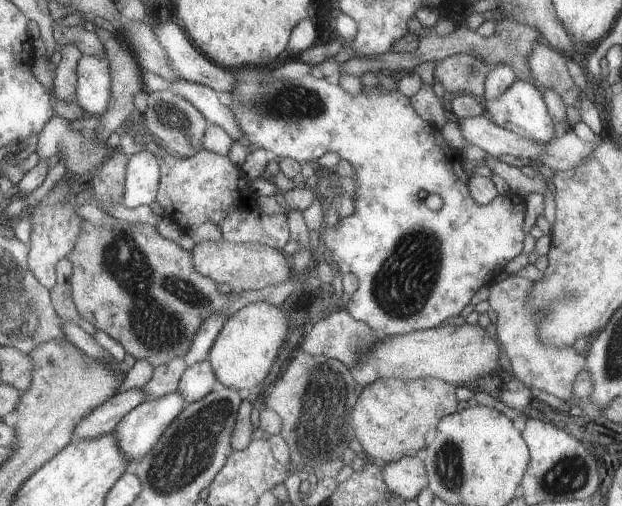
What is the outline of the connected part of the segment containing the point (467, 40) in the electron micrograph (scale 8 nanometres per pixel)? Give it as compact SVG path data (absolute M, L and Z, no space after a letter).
M499 19L496 32L491 37L482 37L477 31L474 32L462 22L460 28L446 35L438 35L436 32L427 31L421 35L418 48L414 52L409 53L382 53L381 55L372 56L355 56L347 60L342 66L342 76L360 75L375 70L387 73L398 72L401 70L412 70L414 66L422 64L422 62L439 62L452 55L460 53L478 56L491 65L506 65L514 70L517 79L521 81L536 82L534 75L531 73L529 65L529 56L533 51L536 41L540 41L540 34L537 30L531 29L529 26L511 21L510 19Z

